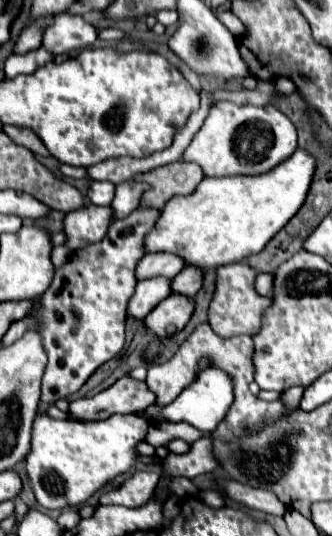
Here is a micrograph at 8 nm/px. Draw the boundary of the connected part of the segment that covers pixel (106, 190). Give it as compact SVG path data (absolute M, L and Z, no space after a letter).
M92 181L88 187L88 199L94 205L110 205L114 199L114 183L96 183Z

